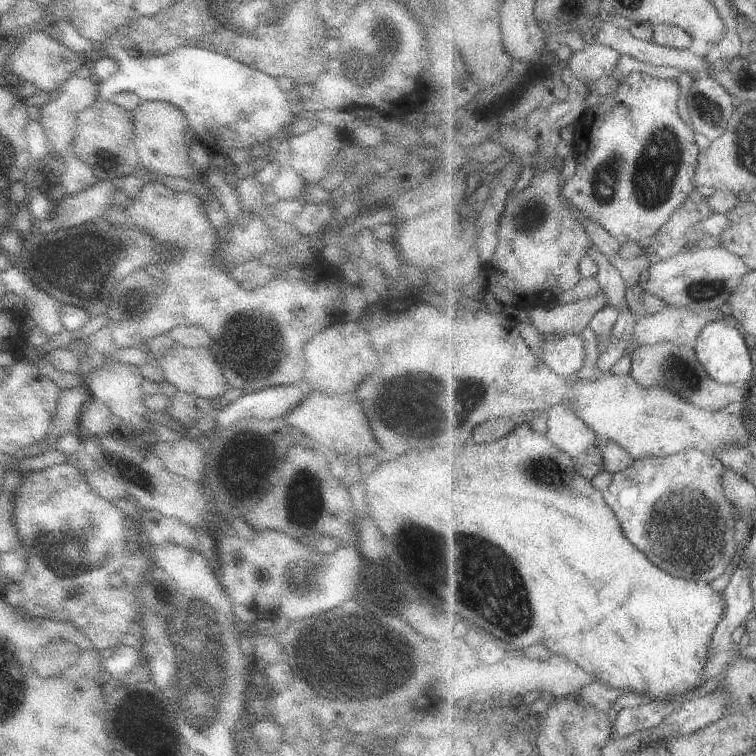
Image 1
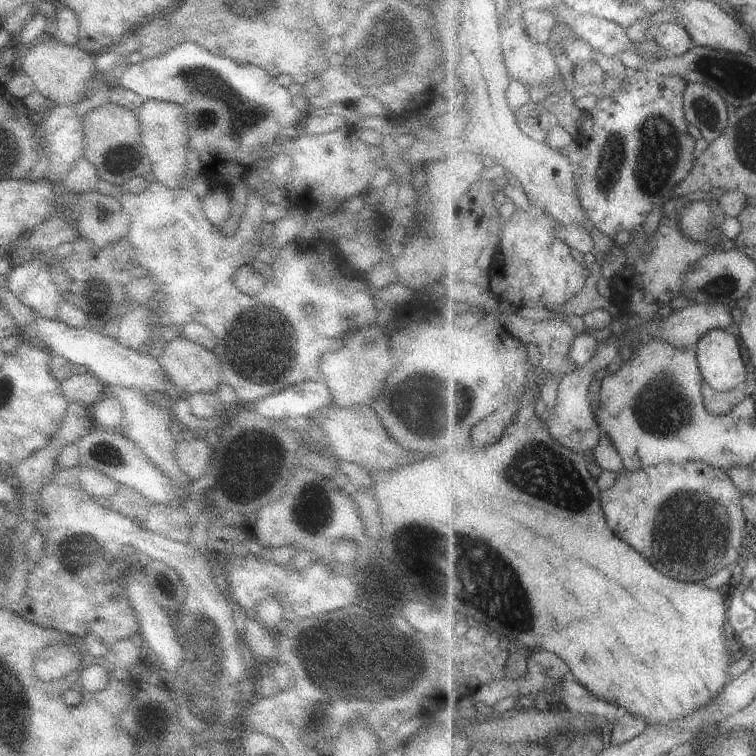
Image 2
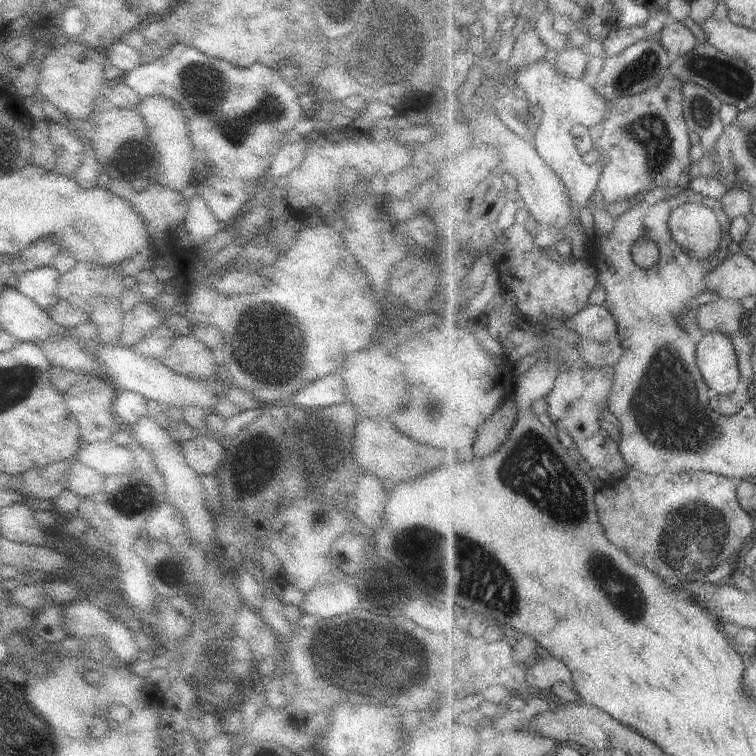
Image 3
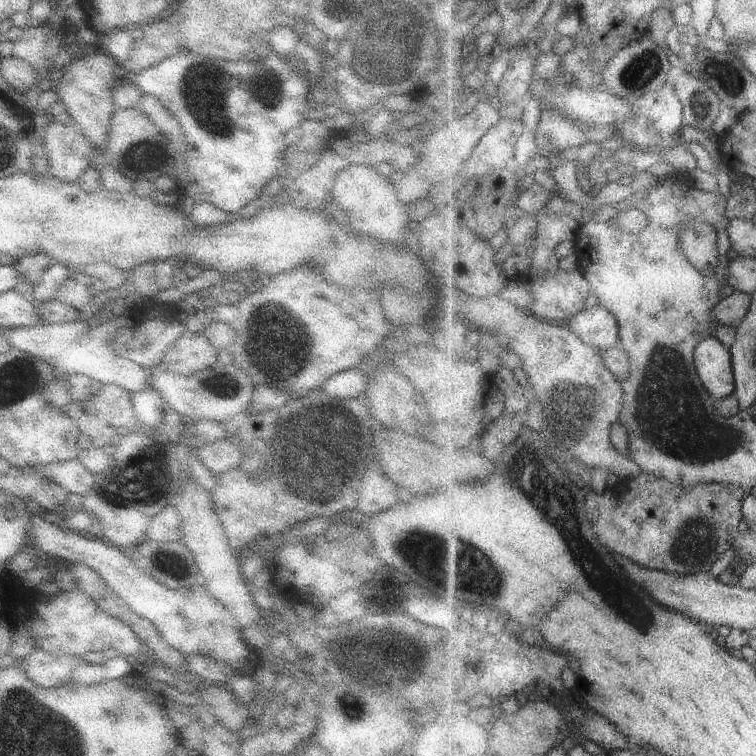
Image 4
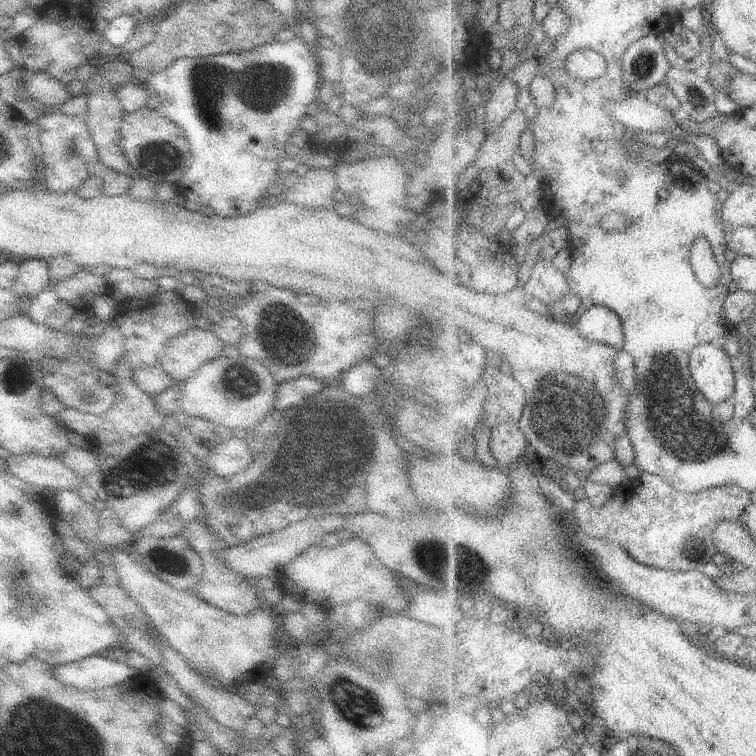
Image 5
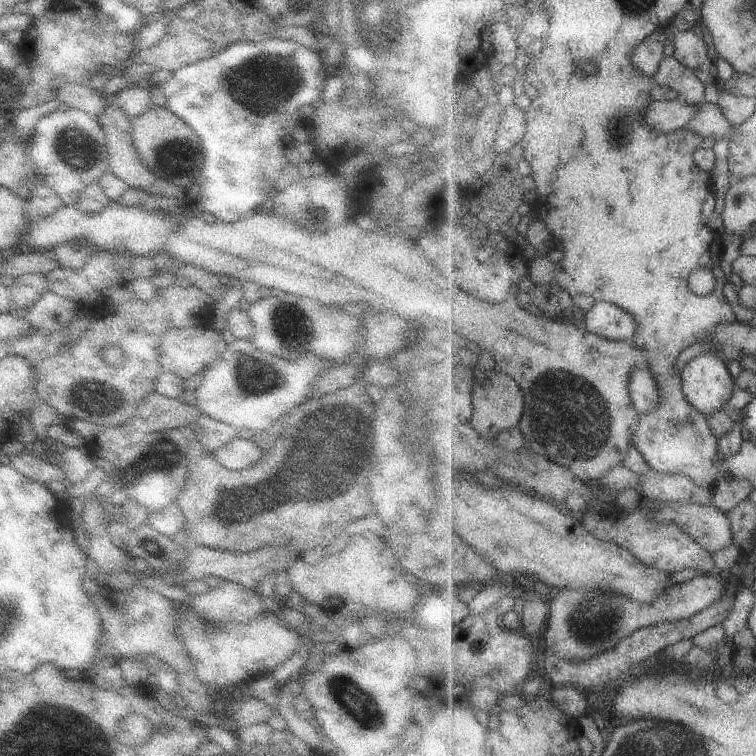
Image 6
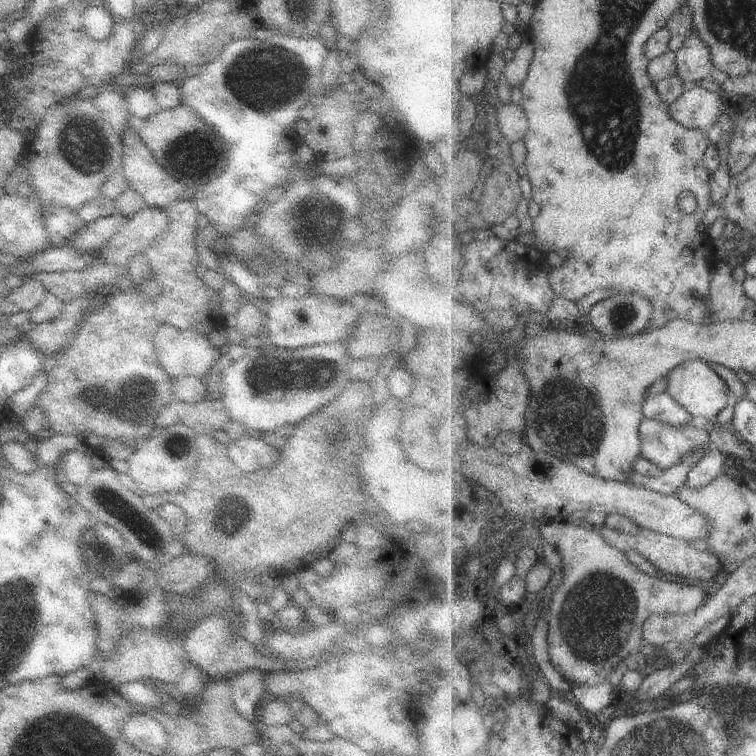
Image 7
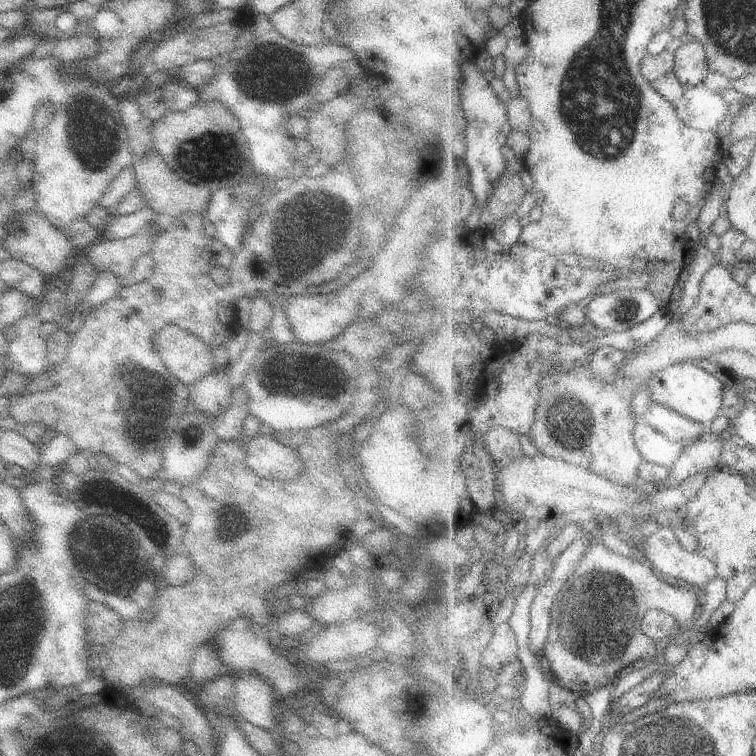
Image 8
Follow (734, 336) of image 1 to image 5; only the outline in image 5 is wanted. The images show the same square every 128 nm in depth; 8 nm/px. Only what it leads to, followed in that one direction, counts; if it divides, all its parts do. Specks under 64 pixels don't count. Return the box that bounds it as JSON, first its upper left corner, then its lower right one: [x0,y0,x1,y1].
[690,342,735,406]

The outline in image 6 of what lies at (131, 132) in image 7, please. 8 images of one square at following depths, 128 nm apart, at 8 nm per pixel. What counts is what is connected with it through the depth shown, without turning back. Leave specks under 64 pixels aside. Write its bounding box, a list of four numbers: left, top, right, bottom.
[97,98,186,202]

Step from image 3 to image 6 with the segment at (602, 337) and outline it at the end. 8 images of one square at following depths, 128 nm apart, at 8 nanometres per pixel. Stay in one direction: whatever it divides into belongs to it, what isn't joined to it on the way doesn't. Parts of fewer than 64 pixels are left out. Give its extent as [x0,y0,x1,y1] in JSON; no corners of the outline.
[583,301,639,341]

